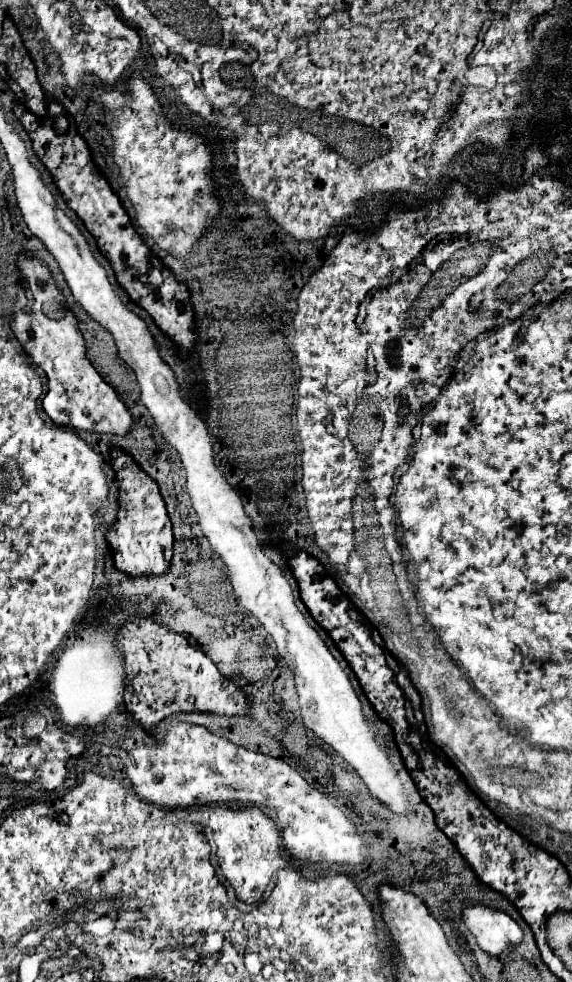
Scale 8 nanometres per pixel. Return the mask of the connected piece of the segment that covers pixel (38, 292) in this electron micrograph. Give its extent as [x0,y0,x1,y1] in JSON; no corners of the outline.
[12,257,134,437]

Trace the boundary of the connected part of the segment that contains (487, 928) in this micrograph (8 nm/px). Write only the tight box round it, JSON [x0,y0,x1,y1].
[462,905,524,957]

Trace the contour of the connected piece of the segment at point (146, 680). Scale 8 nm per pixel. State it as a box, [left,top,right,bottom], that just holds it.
[118,617,250,731]

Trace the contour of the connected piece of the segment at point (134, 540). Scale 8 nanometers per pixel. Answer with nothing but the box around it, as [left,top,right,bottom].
[106,451,174,577]

